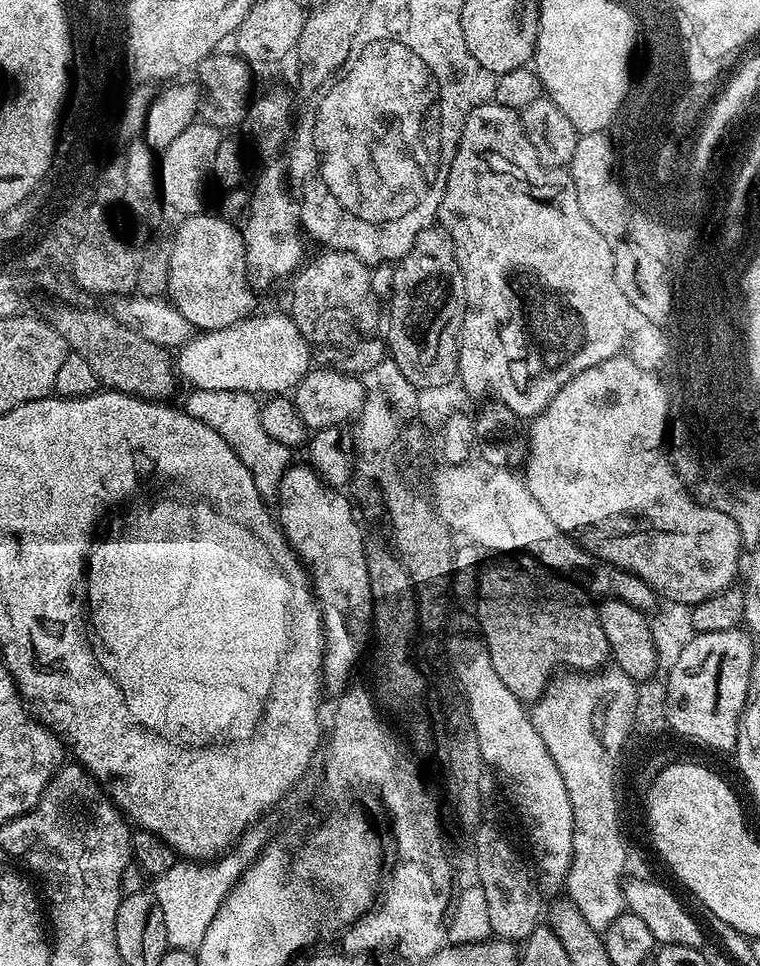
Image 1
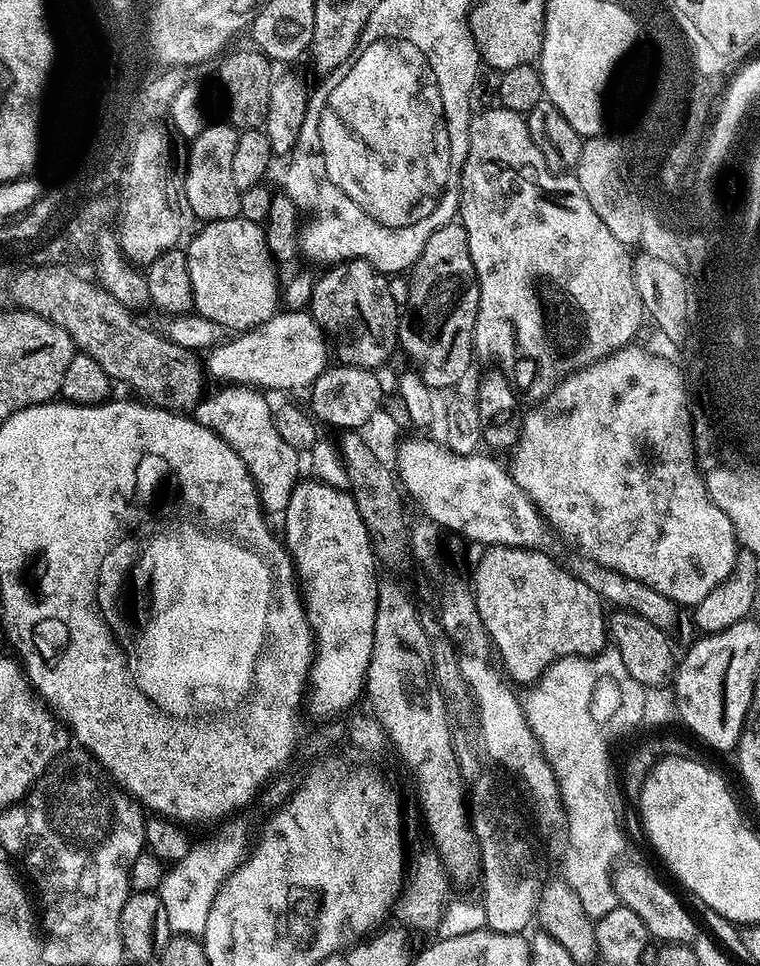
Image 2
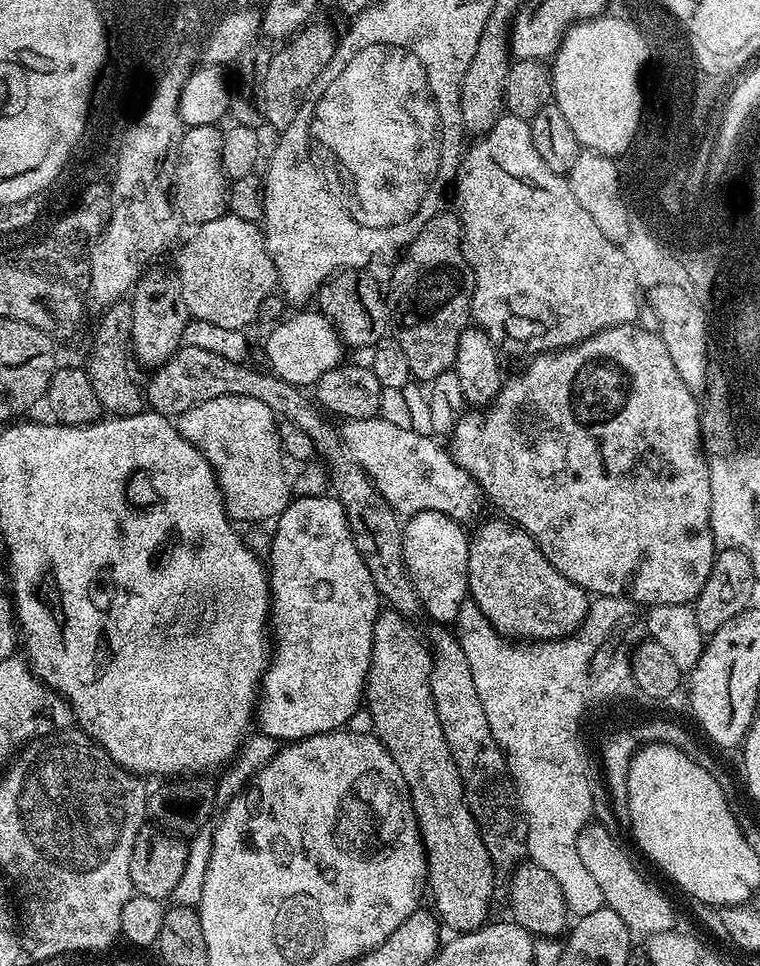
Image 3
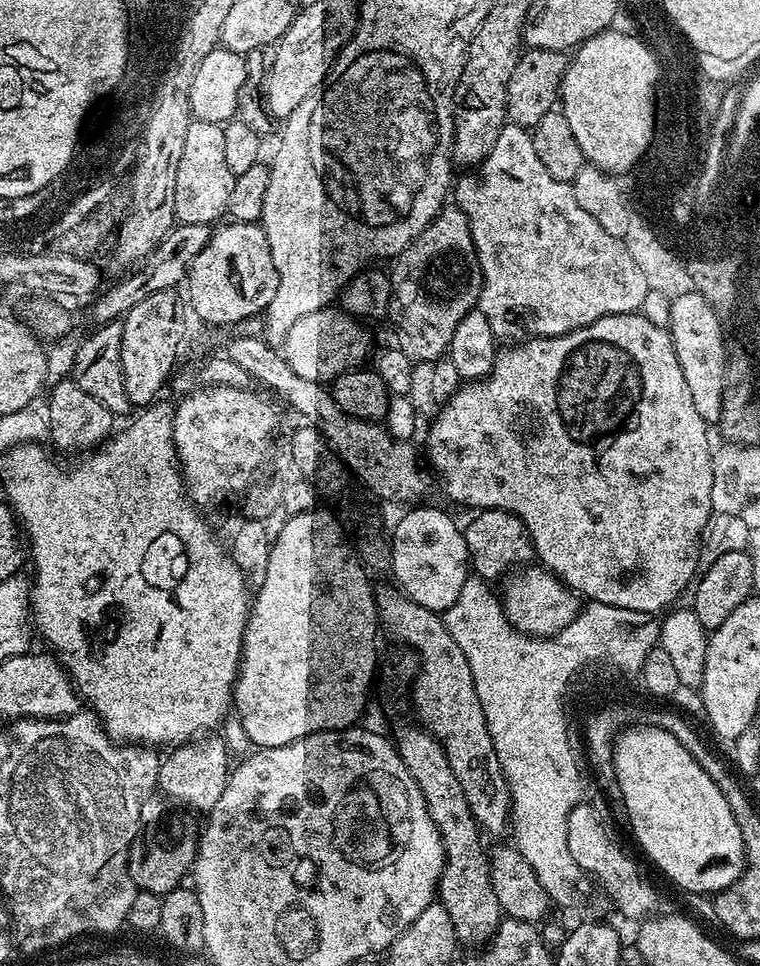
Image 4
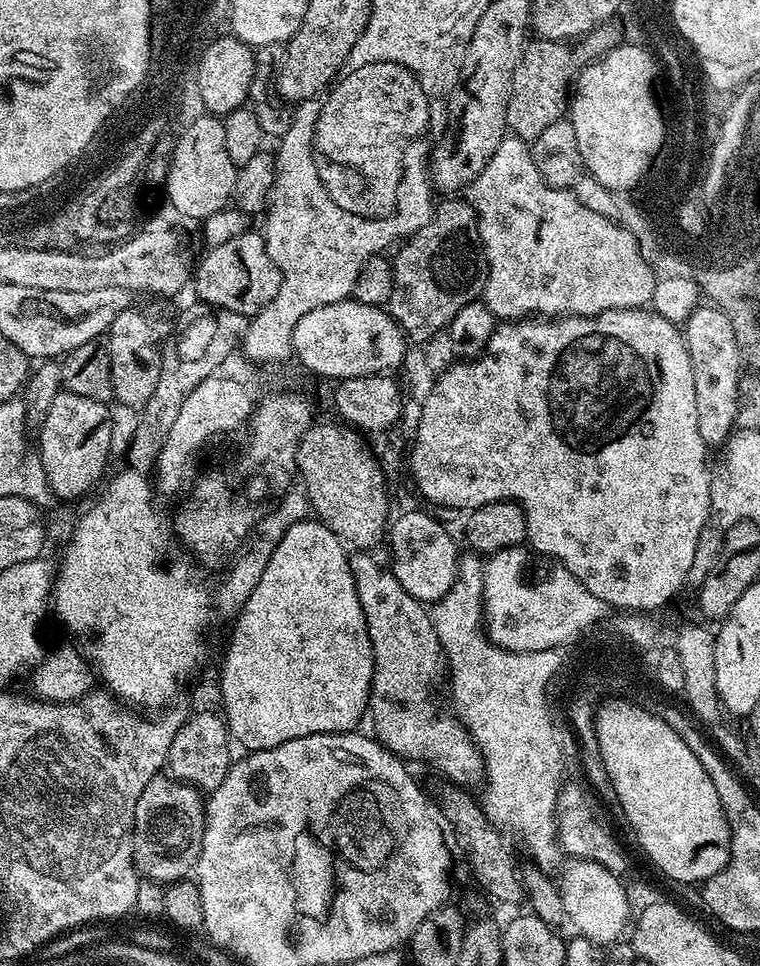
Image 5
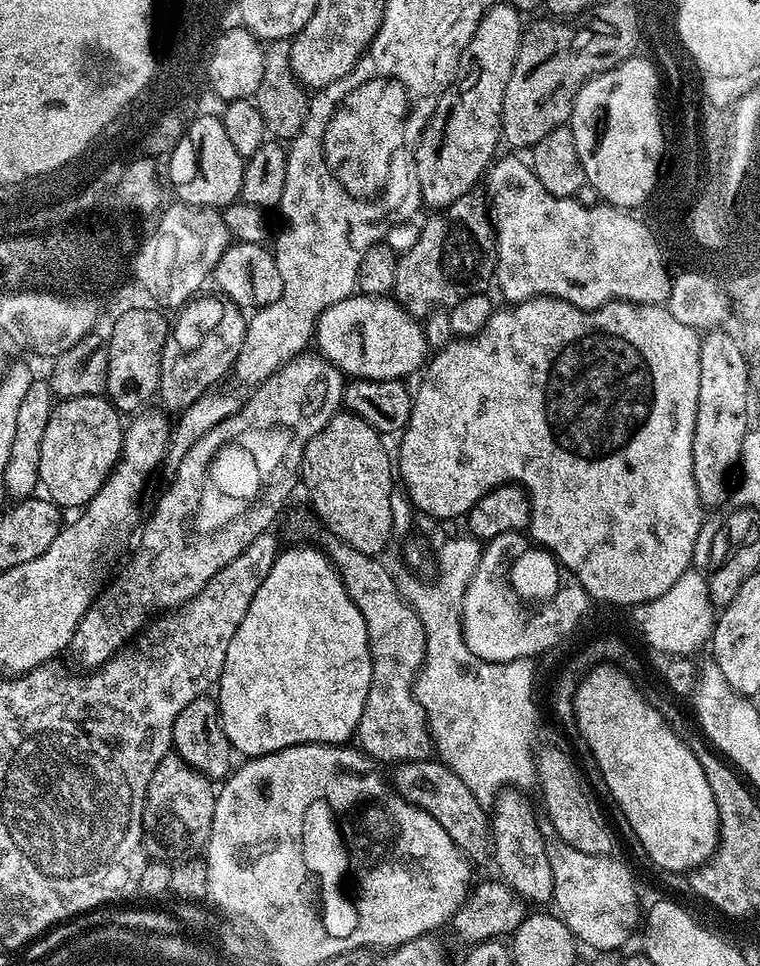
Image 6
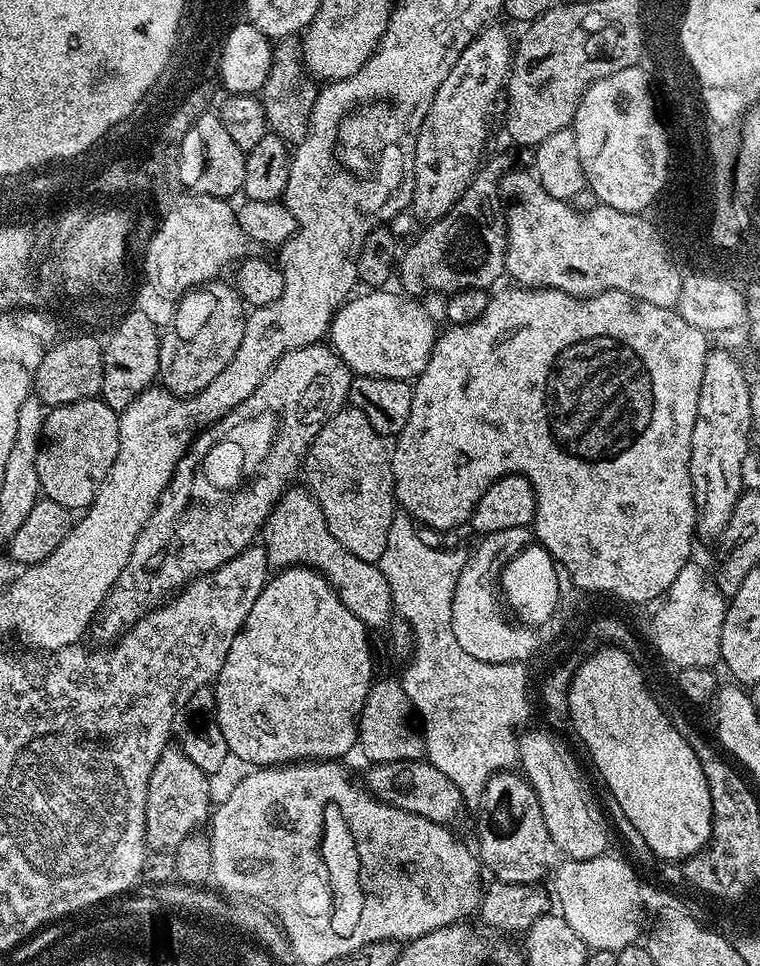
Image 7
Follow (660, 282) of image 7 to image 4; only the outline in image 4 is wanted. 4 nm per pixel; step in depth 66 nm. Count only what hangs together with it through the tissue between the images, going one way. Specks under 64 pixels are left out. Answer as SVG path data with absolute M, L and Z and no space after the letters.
M505 123L490 154L480 161L478 170L469 172L472 172L469 176L455 181L454 204L468 219L482 278L488 276L487 280L500 280L500 276L512 276L512 280L516 280L516 276L520 276L520 288L528 292L528 316L544 316L544 328L552 328L552 336L590 326L603 316L643 309L644 299L650 290L649 277L643 272L636 272L638 262L634 262L628 253L627 243L611 236L607 227L582 210L569 185L546 174L546 168L534 150L529 129Z

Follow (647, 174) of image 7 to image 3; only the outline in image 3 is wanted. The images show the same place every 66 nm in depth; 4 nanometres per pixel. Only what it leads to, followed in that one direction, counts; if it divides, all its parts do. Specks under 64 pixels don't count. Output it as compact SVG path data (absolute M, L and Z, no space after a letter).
M597 20L594 24L573 24L566 32L551 57L552 92L554 103L560 107L570 130L587 151L599 152L601 156L620 158L624 146L632 136L637 114L636 71L644 60L644 41L626 24L614 20Z

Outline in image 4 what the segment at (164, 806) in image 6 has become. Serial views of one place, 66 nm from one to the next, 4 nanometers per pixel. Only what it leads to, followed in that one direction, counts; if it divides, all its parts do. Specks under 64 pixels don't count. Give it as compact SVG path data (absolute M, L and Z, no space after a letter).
M149 797L142 804L140 843L144 850L138 848L128 853L128 873L132 884L139 891L163 896L179 887L185 881L184 876L191 873L196 860L198 832L184 816L167 818L167 803L161 797L158 798Z

